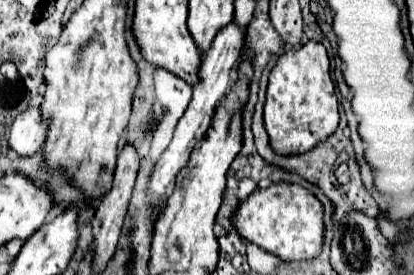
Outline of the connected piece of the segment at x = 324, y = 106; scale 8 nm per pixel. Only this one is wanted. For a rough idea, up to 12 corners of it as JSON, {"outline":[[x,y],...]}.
{"outline":[[322,43],[280,55],[264,125],[282,157],[338,129]]}

